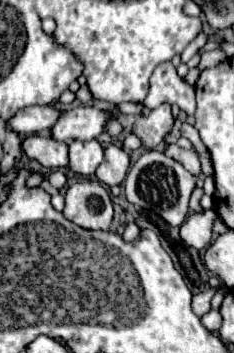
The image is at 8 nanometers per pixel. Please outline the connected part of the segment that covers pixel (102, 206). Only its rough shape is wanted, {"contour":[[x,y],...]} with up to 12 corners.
{"contour":[[93,178],[67,188],[63,214],[109,230],[111,192]]}

